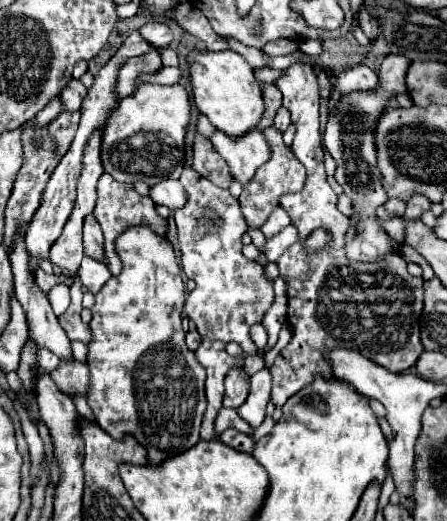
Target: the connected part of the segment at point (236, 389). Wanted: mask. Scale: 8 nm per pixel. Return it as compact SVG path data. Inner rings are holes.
M233 369L225 379L223 407L237 409L245 403L247 395L249 395L249 375L245 375L241 369Z

